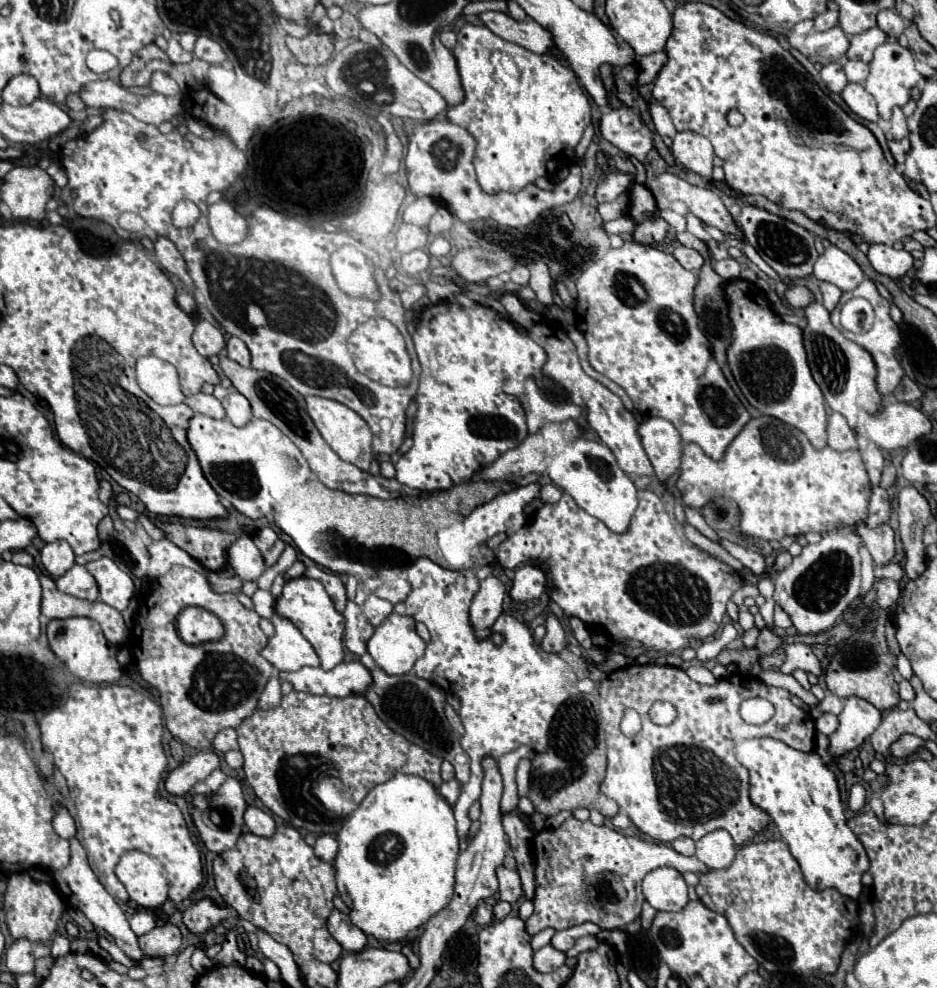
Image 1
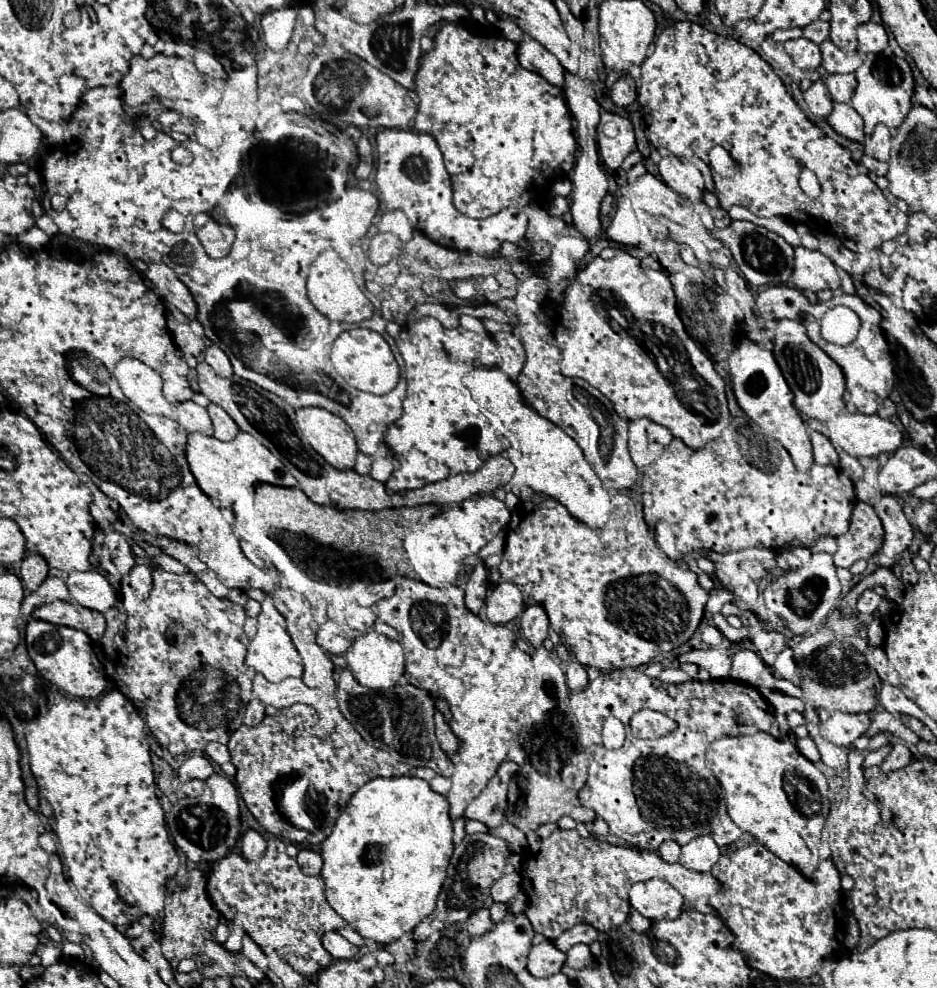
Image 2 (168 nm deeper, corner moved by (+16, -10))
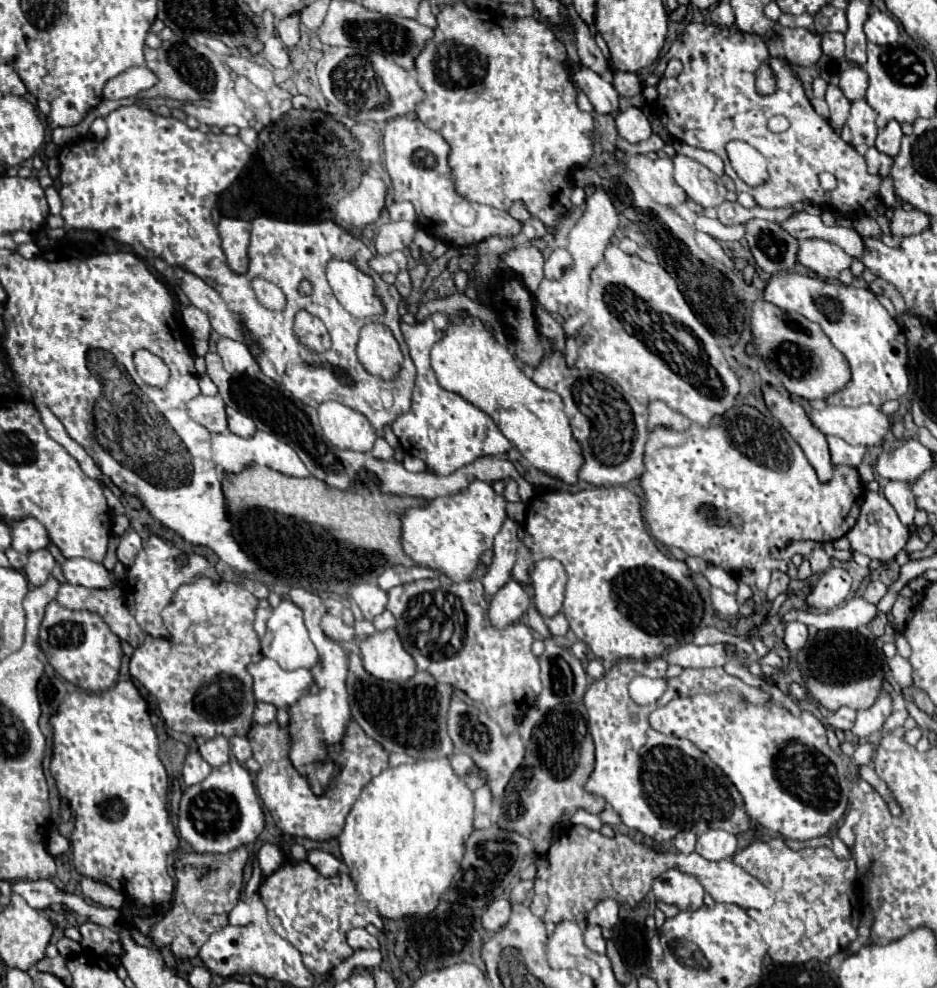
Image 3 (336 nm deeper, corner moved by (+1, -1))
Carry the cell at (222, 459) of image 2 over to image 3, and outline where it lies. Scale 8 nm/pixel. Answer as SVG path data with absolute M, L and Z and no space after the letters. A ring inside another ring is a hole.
M257 430L251 438L241 438L231 432L211 434L211 460L225 474L239 474L249 464L259 464L259 466L269 466L287 476L311 476L309 470L305 468L305 464L301 462L301 458L297 456L297 452L289 444L285 444L277 436L273 436L269 432L261 432L261 430Z

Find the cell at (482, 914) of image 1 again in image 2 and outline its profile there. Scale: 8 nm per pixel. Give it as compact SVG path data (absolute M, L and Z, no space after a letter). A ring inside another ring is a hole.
M480 909L476 911L468 923L466 923L466 931L472 935L472 937L480 937L484 935L488 929L492 929L492 919L490 919L490 911L488 909Z

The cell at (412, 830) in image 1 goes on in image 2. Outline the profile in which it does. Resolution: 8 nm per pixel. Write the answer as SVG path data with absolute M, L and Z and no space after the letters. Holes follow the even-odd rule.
M398 775L398 777L376 777L370 779L366 785L362 785L352 799L346 803L346 807L342 809L332 833L322 841L322 859L324 859L324 869L322 869L322 877L326 883L326 899L328 903L334 907L334 911L350 925L354 927L362 937L378 941L382 945L388 945L400 937L404 937L406 933L410 933L426 915L430 915L432 911L436 911L436 899L440 895L442 883L446 879L446 871L448 871L448 863L452 857L452 819L448 817L448 801L444 795L436 793L430 789L430 785L418 777L408 777L408 775Z

